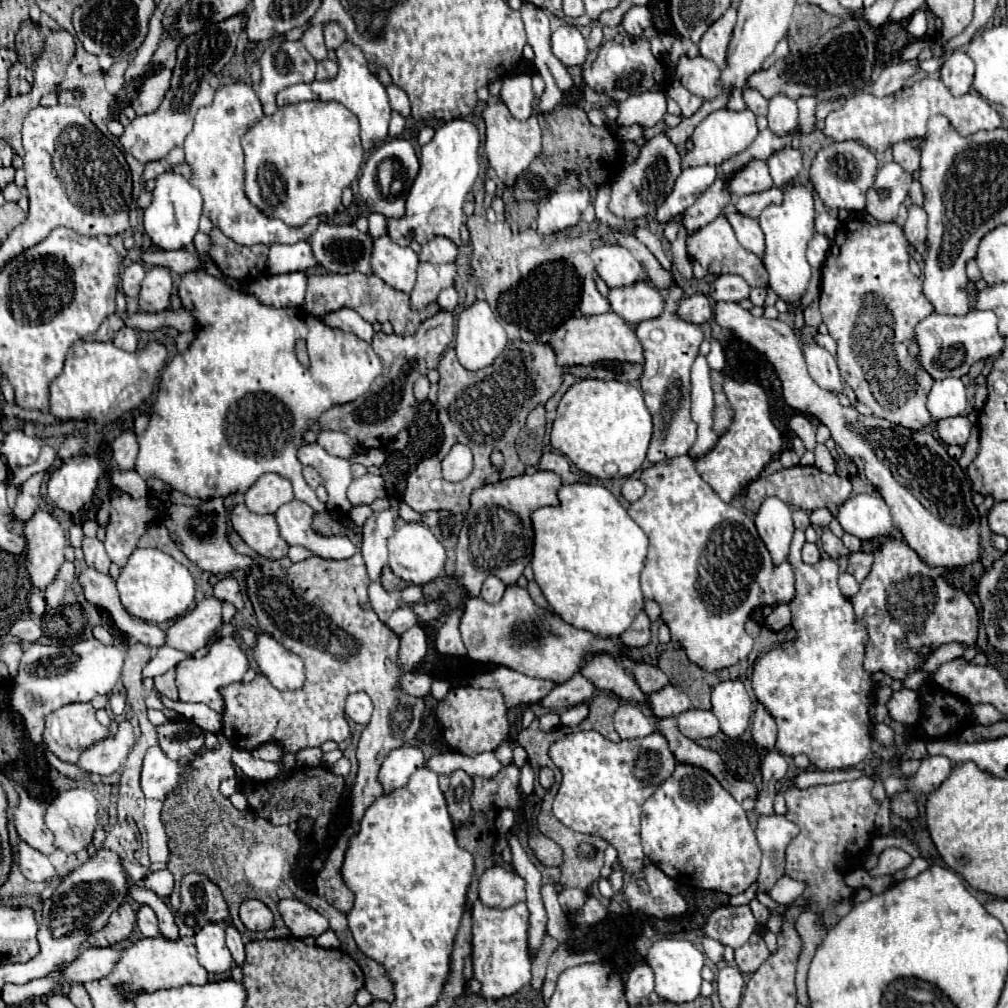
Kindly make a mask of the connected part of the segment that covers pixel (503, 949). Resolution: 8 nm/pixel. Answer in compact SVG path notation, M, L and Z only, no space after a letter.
M479 901L473 905L473 979L481 983L479 997L507 997L531 981L527 929L529 911L525 903L517 903L511 909L485 909Z

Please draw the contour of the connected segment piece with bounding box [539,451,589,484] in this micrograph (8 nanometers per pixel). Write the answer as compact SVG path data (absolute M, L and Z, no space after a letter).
M543 453L541 461L539 461L539 469L543 471L553 471L555 475L561 477L561 481L564 484L571 484L575 482L589 482L589 477L583 473L577 473L577 471L571 471L569 459L561 453Z

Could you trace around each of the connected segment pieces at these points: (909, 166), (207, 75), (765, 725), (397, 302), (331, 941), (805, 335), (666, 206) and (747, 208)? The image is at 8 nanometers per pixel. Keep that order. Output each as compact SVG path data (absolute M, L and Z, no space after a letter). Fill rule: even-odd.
M897 143L893 149L893 159L895 163L899 163L907 173L915 173L919 171L919 161L921 161L921 151L917 147L913 147L911 143Z
M233 15L225 21L205 27L201 33L195 33L193 37L185 37L179 43L177 65L173 69L171 87L169 87L163 103L151 115L135 117L125 127L125 133L119 139L123 143L123 149L129 155L133 155L141 163L161 161L167 157L167 153L173 147L183 145L183 139L193 129L193 119L195 119L197 109L201 109L213 101L213 89L209 87L209 79L215 75L213 69L217 65L217 69L223 71L225 61L231 61L231 57L235 55L235 45L237 45L241 29L243 29L241 15ZM217 57L219 57L219 61L217 61Z
M757 703L755 715L753 715L753 739L755 739L755 743L765 747L765 749L773 749L775 737L777 737L775 719L761 703Z
M349 273L349 275L313 275L307 283L307 297L305 297L305 311L311 315L327 315L331 311L337 311L341 307L355 309L365 321L389 321L397 335L413 335L417 331L417 325L439 311L437 303L431 303L423 311L413 311L409 305L409 295L391 289L383 279L379 277L365 277L363 273Z
M329 929L329 931L325 931L325 933L317 939L317 945L319 945L319 947L323 947L323 949L329 949L329 947L339 947L341 943L339 943L337 935Z
M805 325L799 331L799 339L801 339L801 347L803 347L803 355L809 367L809 375L817 381L817 385L821 385L823 389L829 389L833 393L841 393L843 389L843 381L837 369L837 361L835 357L821 345L815 343L819 329Z
M703 165L703 167L687 167L683 169L681 177L677 179L673 193L663 201L663 205L657 209L659 223L667 223L675 215L681 215L689 205L695 203L695 199L715 181L715 167Z
M773 187L773 189L765 191L765 193L741 195L741 197L737 199L737 203L735 203L735 209L737 209L741 215L745 215L745 217L757 219L767 205L781 201L781 193L783 193L781 189L775 189L775 187Z

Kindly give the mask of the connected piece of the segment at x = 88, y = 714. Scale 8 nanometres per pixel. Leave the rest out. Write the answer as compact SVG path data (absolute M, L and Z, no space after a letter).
M71 703L63 711L53 711L45 717L43 739L67 763L75 763L81 751L109 735L111 731L95 719L95 707L91 703Z

